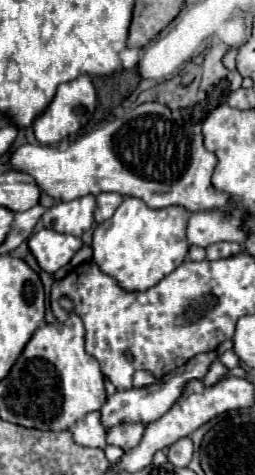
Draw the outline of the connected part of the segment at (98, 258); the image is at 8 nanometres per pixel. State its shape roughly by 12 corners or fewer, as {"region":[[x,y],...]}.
{"region":[[124,198],[94,262],[144,292],[186,260],[188,210]]}

